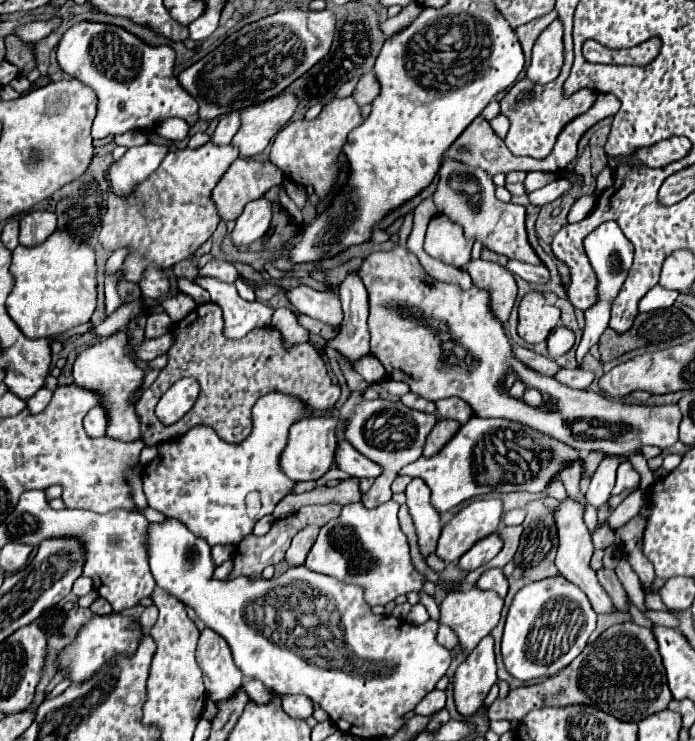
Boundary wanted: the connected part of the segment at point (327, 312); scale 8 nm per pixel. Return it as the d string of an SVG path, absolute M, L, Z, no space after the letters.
M304 285L304 287L286 291L286 297L298 313L304 313L322 323L340 327L342 307L340 307L340 299L336 293L320 293L320 291L314 291Z

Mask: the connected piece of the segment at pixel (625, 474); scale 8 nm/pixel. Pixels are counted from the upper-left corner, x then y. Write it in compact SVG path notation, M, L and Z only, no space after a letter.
M624 461L624 463L618 467L618 481L616 481L616 487L614 487L612 495L618 495L618 493L622 493L622 491L626 491L626 489L638 487L638 481L640 481L640 477L638 477L638 473L634 471L634 467L632 467L628 461Z

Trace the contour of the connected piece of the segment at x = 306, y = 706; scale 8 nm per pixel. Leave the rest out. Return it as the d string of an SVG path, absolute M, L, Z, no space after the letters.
M284 695L282 707L290 717L296 719L308 719L312 715L312 701L306 695Z

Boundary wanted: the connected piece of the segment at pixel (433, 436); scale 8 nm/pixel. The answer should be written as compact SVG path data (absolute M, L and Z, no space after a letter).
M438 417L434 429L430 431L430 435L428 435L426 443L424 443L424 455L430 457L430 455L438 453L438 451L440 451L440 449L456 435L458 427L460 427L458 421L452 421L452 419L440 419L440 417Z

